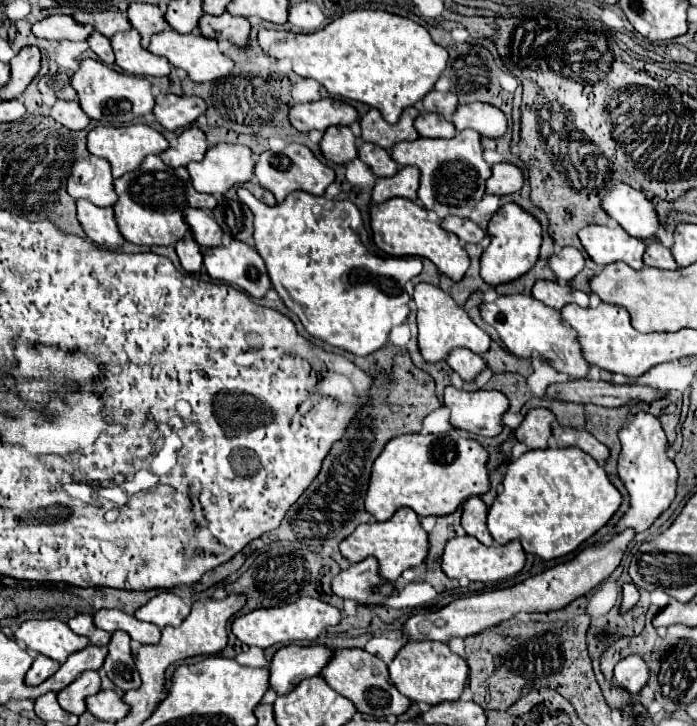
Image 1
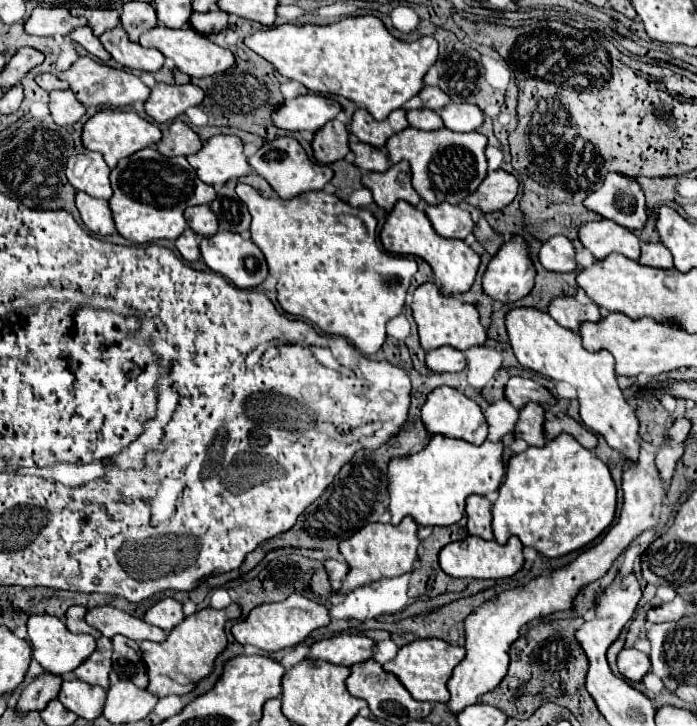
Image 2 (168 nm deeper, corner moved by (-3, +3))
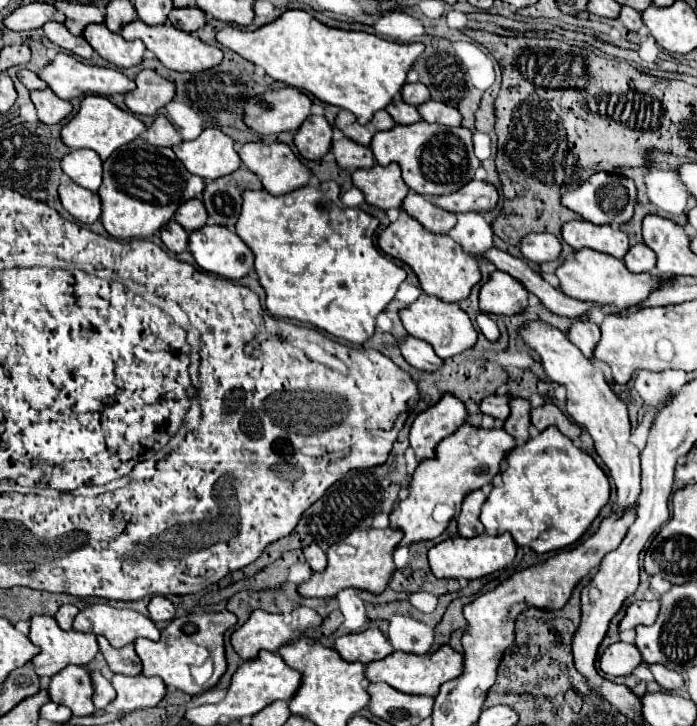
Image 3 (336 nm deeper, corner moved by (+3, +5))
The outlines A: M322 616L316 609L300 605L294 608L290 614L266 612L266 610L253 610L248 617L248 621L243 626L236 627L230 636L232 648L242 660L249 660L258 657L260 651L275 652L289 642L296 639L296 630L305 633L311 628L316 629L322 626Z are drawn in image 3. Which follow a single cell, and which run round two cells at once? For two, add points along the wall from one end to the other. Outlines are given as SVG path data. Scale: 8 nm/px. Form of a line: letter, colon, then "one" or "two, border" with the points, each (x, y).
A: one

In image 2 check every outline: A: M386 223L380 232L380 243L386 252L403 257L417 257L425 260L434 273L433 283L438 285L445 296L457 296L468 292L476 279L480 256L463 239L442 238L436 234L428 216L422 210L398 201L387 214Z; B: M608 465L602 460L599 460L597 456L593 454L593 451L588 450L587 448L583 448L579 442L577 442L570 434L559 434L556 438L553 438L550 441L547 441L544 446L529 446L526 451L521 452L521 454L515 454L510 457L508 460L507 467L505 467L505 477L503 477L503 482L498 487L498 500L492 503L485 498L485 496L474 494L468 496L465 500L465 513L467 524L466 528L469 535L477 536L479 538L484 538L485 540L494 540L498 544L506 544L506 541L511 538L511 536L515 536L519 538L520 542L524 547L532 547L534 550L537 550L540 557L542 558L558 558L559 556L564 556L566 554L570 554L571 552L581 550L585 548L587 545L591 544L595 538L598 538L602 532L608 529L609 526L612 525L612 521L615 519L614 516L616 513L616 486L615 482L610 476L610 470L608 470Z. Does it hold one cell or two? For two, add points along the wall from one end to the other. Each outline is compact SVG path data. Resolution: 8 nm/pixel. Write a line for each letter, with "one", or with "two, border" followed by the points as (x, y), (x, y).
A: one
B: two, border (493, 505), (490, 510), (490, 524), (492, 535), (495, 538)

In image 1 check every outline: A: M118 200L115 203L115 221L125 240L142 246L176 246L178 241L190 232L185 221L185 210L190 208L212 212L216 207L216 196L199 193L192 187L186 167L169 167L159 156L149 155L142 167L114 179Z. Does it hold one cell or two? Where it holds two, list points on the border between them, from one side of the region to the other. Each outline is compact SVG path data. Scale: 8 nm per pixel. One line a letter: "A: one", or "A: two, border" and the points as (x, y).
A: one

